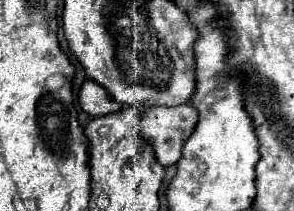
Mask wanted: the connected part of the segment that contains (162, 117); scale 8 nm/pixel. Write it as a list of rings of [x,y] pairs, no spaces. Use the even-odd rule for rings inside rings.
[[[190,103],[178,107],[142,107],[138,131],[150,141],[154,157],[160,165],[176,165],[182,157],[182,147],[192,135],[199,114]]]

